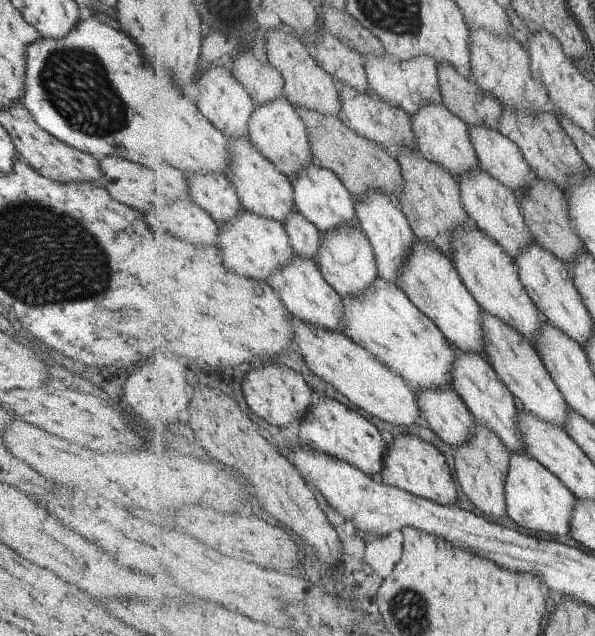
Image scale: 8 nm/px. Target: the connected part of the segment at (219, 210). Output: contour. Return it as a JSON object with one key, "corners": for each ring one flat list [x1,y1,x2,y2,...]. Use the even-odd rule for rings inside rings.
{"corners":[[221,172,188,174,189,197,195,200,218,224,232,222,243,210,236,187]]}

